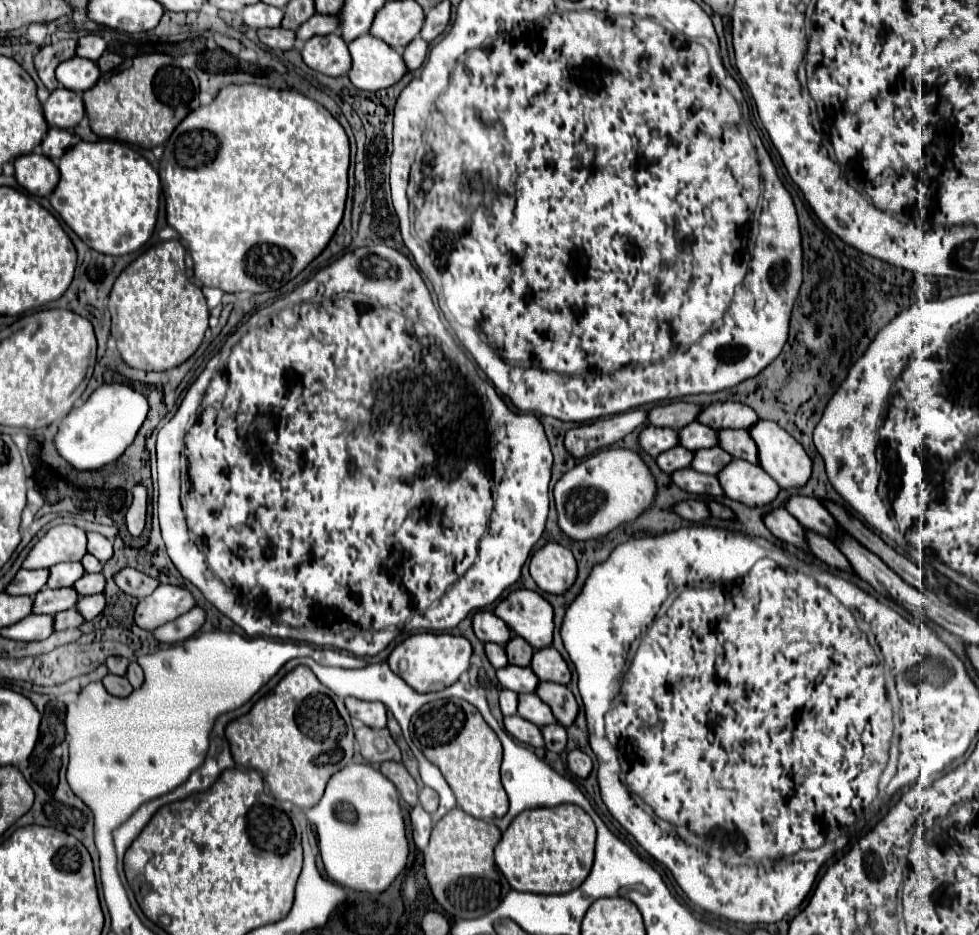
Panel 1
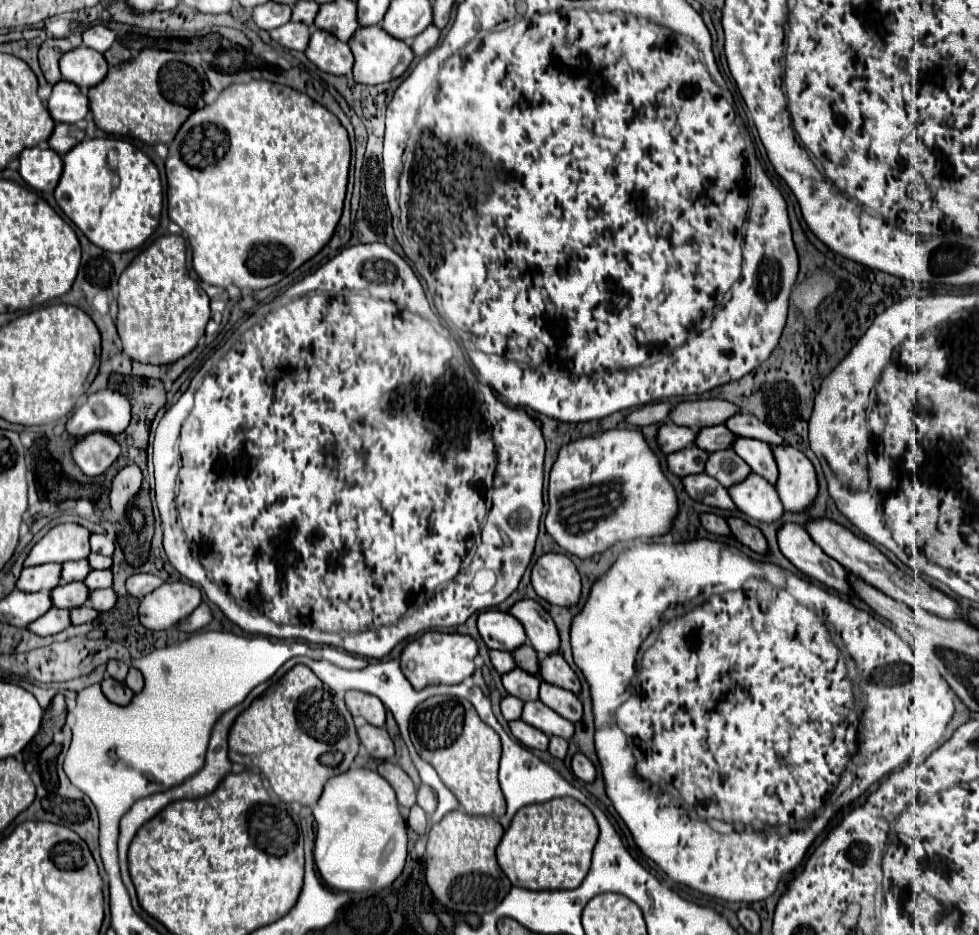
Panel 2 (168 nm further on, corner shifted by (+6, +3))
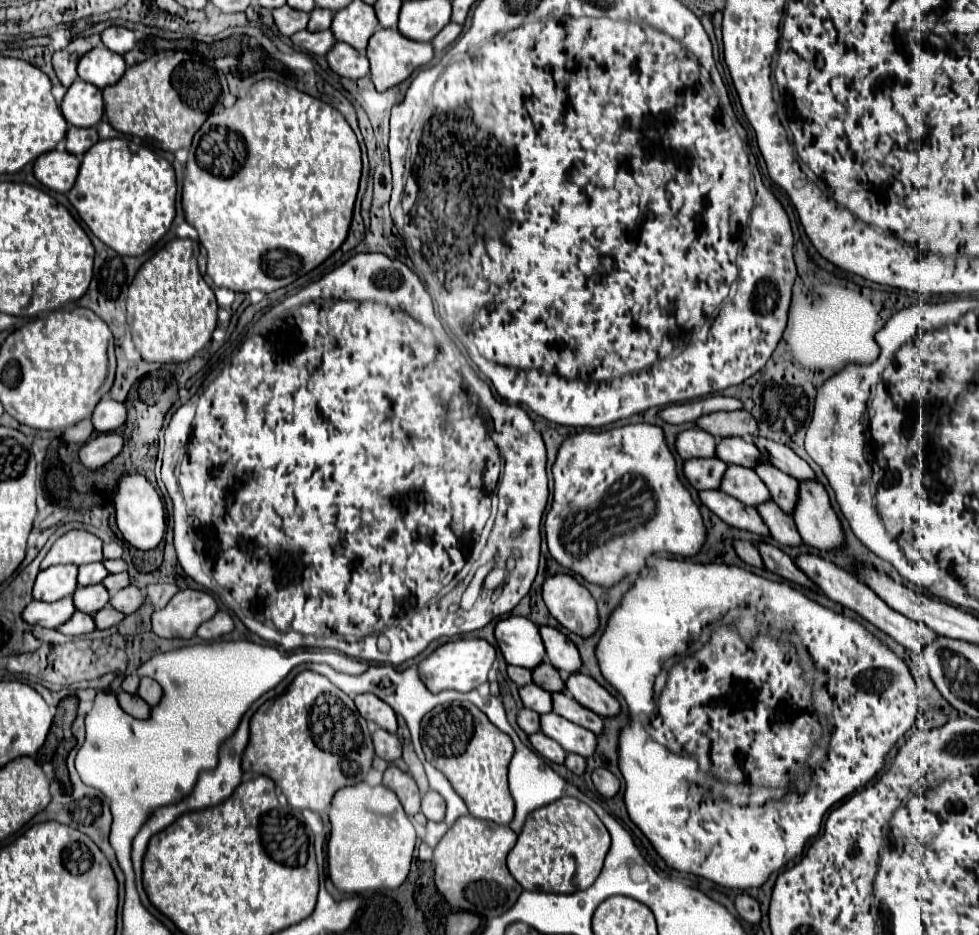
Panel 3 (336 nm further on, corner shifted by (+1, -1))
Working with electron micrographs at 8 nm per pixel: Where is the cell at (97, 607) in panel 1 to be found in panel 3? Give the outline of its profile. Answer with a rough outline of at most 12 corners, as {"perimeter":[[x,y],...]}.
{"perimeter":[[137,586],[111,596],[111,606],[133,614],[145,604],[145,594]]}

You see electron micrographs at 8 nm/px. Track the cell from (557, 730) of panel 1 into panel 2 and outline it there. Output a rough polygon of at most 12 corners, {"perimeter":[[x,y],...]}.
{"perimeter":[[550,736],[548,752],[564,758],[568,742],[564,738]]}

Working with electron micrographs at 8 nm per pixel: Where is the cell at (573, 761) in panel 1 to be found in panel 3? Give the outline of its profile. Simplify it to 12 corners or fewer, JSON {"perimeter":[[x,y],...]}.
{"perimeter":[[607,768],[593,772],[593,784],[605,798],[613,798],[621,786]]}

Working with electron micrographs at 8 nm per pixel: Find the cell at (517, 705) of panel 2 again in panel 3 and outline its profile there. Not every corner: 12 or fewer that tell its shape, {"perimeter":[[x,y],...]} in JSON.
{"perimeter":[[527,708],[519,712],[517,722],[527,734],[539,732],[539,714]]}

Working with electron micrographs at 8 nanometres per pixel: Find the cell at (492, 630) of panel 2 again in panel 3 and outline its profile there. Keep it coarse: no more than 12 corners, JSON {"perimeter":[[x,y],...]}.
{"perimeter":[[499,620],[495,638],[507,664],[533,670],[545,660],[539,628]]}

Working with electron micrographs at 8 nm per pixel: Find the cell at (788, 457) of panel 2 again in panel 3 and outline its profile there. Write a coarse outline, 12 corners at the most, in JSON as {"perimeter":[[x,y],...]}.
{"perimeter":[[801,482],[793,520],[803,542],[841,550],[845,534],[823,484]]}

